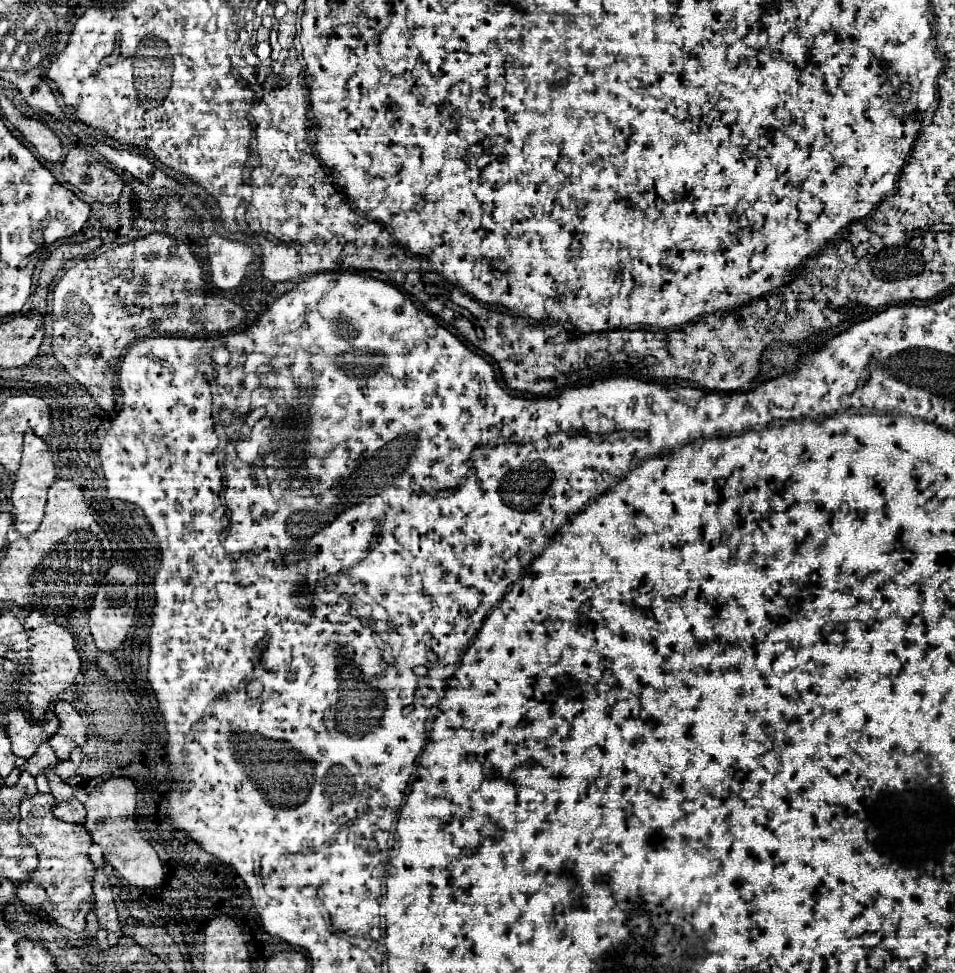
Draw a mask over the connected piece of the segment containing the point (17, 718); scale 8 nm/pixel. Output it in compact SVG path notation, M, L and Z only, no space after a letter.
M11 710L7 720L7 734L11 740L13 754L21 758L31 758L41 742L47 742L51 734L59 728L59 720L53 716L49 720L35 720L29 712Z

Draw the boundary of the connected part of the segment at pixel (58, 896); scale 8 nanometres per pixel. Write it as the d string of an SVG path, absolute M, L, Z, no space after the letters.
M33 794L33 796L25 796L21 800L21 824L19 824L19 832L21 836L31 842L37 850L39 850L39 866L35 870L35 874L31 874L31 878L27 878L27 882L19 882L17 886L17 898L35 908L35 910L45 910L53 920L57 920L59 924L63 924L65 928L73 930L73 932L83 932L85 928L85 916L93 904L93 872L95 866L89 858L89 846L93 844L89 832L85 830L83 824L69 824L59 820L53 810L55 810L55 798L51 794Z

